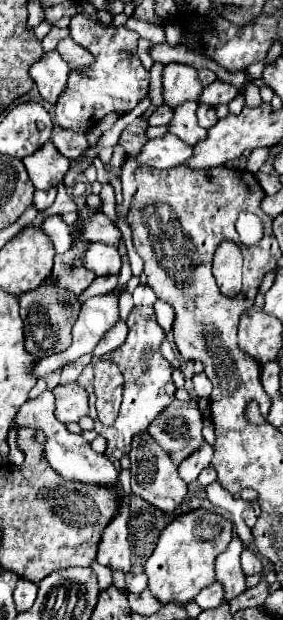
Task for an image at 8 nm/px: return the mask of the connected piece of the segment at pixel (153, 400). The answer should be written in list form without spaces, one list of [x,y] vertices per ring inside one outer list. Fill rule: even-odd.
[[[134,307],[128,321],[128,337],[126,341],[112,353],[104,355],[102,359],[108,359],[112,363],[116,363],[122,373],[126,383],[123,387],[123,400],[120,406],[118,419],[112,427],[104,427],[97,418],[97,411],[95,408],[96,396],[93,386],[93,370],[94,363],[90,363],[82,375],[78,377],[78,383],[86,389],[89,397],[89,413],[88,415],[95,421],[94,430],[98,435],[106,437],[108,439],[108,445],[106,445],[106,451],[104,455],[108,459],[122,459],[124,455],[130,453],[130,443],[132,443],[132,437],[138,435],[138,433],[144,433],[148,429],[148,425],[154,421],[154,417],[164,409],[168,407],[172,401],[174,401],[174,391],[176,391],[176,385],[172,381],[172,369],[168,365],[168,361],[160,355],[160,341],[166,337],[164,331],[160,329],[160,325],[156,323],[156,317],[154,317],[154,309],[152,307]]]

